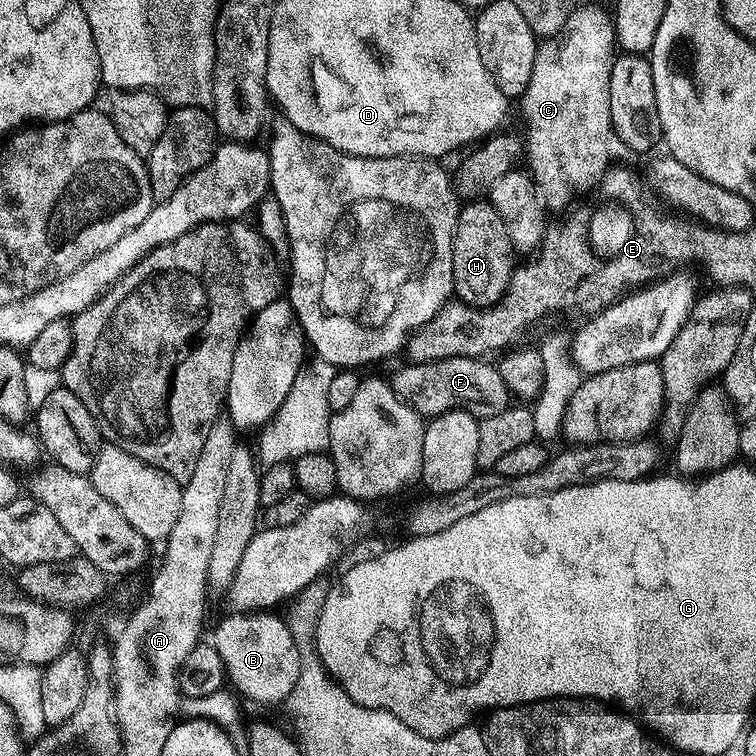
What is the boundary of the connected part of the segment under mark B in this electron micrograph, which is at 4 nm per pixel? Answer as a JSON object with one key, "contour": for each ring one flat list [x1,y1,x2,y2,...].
{"contour":[[268,610,230,612,217,624,213,636,210,636,210,642,221,658,229,685,241,697,244,695,262,704,283,703,287,699,297,681,302,663,299,645,287,621,276,614]]}

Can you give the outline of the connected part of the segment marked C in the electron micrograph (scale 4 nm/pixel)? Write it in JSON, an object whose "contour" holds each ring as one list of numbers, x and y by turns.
{"contour":[[581,3,579,6,572,9,568,14,568,21,565,22,564,27,560,29,558,35,555,37,554,42,551,39,544,38,537,43,536,53,534,54,534,70,530,70,530,82,526,86,523,96,519,97,518,104,520,104,520,116,524,119,524,132,522,131,522,148,526,153,526,160,528,156,528,165,526,165,527,171,532,177,532,181,536,183,536,191,539,192,541,200,544,201,545,209,551,210,552,208,556,212,560,212,563,208,568,208,572,203,575,202,576,196,584,196,588,191,599,189,601,180,604,179,605,172,608,171,610,167,610,161,608,161,608,143,613,143,614,133,612,131,612,119,610,118,610,70,612,69,612,64,616,60,618,55,618,45,616,43,616,26,613,20,613,17,610,15,609,9,608,12,604,8,599,8,596,4,584,4]]}

